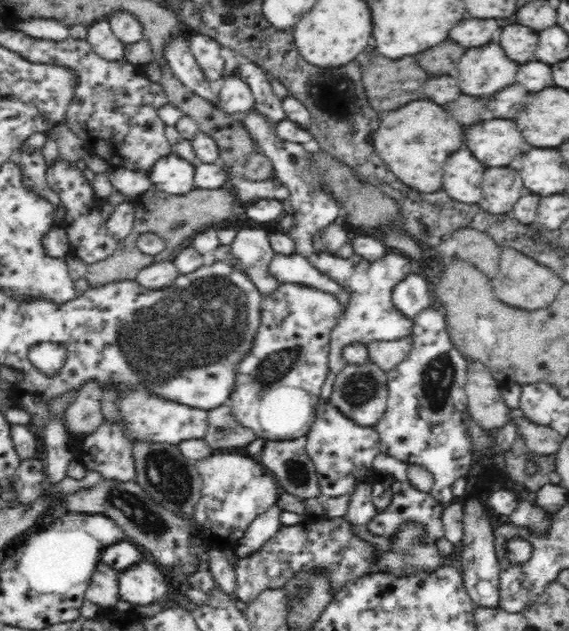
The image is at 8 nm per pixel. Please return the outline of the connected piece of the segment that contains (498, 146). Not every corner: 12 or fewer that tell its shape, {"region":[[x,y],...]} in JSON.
{"region":[[513,120],[465,130],[465,144],[487,166],[509,166],[531,150]]}

